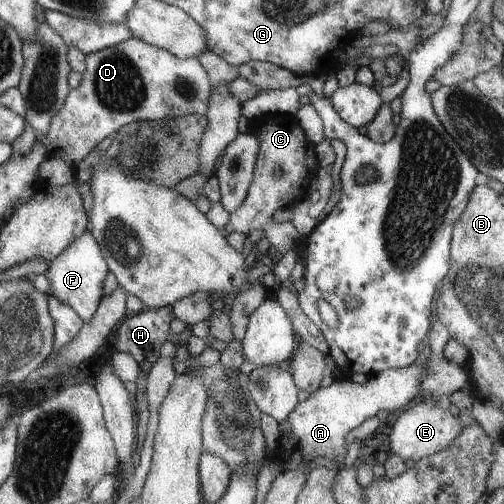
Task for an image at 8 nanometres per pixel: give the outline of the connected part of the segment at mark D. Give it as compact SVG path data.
M136 37L87 54L80 84L70 89L63 107L50 121L46 138L43 140L47 156L60 157L75 168L103 138L115 134L131 122L168 119L196 113L204 115L211 89L206 70L196 57L178 58L175 54Z

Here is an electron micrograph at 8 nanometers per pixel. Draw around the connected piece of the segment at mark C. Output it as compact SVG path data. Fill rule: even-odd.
M269 115L258 119L252 124L251 131L259 140L253 179L242 206L229 214L229 223L222 232L225 236L233 232L247 235L251 230L260 229L265 232L271 245L283 255L294 249L300 237L299 232L291 222L274 222L272 214L277 208L290 207L297 200L309 196L307 188L317 176L318 159L314 153L314 145L300 127L295 115ZM276 168L284 173L272 173Z

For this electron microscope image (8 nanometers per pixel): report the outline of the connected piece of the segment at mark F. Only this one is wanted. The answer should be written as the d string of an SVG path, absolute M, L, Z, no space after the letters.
M86 230L74 239L50 264L45 275L50 280L50 297L69 304L84 322L95 315L101 298L104 296L102 285L108 274L109 266L101 253L100 244L94 235Z

